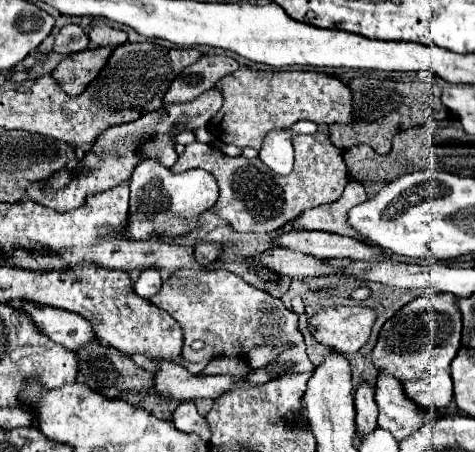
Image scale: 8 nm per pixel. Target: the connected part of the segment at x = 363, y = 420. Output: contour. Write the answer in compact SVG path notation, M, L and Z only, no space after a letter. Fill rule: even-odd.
M361 385L355 391L355 411L357 411L357 433L367 433L367 429L377 427L377 403L375 389L369 385Z

